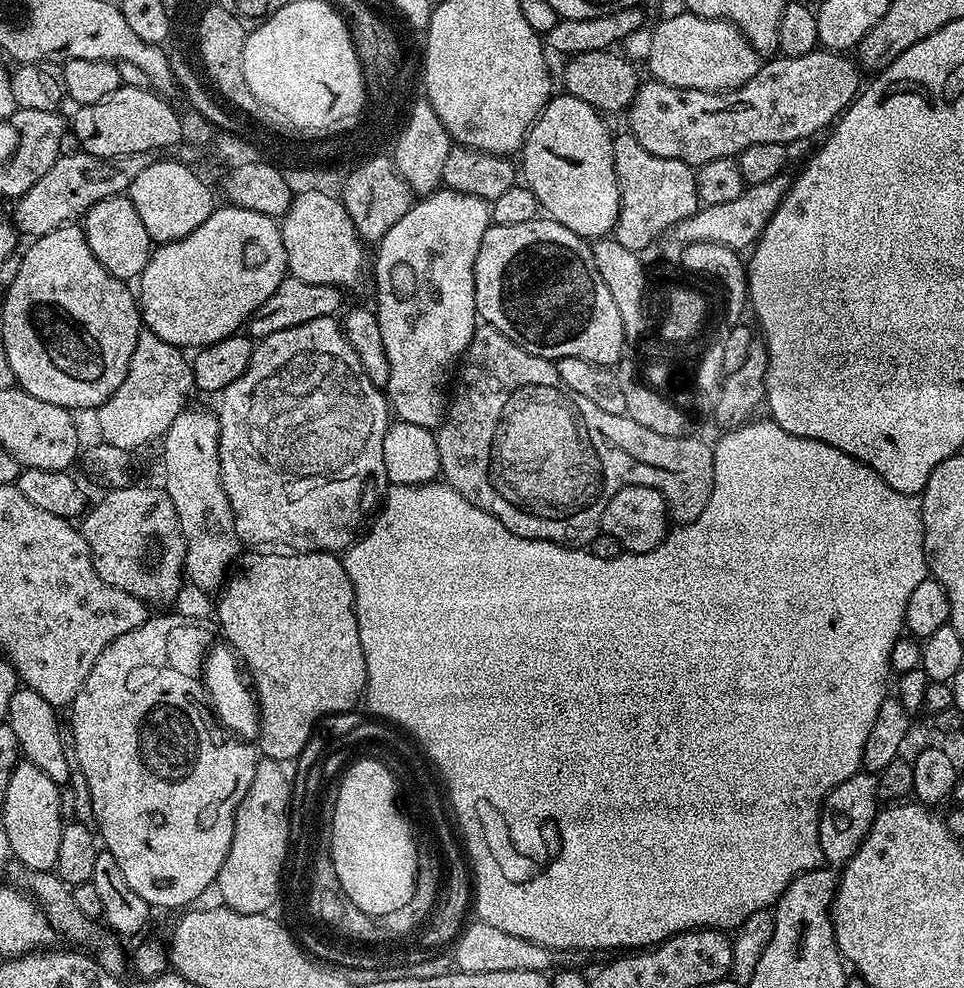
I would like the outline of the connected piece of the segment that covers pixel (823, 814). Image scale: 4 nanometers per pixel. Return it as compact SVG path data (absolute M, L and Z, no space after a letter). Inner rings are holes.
M861 770L828 792L820 808L819 845L829 865L846 864L868 836L878 811L878 780L879 777L875 773Z

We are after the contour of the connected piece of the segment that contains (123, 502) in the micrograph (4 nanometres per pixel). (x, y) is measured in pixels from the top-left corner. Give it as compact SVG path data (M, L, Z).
M140 487L114 488L105 491L104 497L93 508L91 505L87 509L82 520L82 531L90 546L92 565L98 578L102 578L118 590L126 590L126 594L143 600L149 606L168 604L179 594L180 580L185 579L186 542L182 534L182 526L178 522L178 514L174 510L174 502L170 502L168 493L163 487Z

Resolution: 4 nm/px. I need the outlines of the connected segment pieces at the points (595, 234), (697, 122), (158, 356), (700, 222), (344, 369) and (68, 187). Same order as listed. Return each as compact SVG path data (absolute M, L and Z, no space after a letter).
M567 94L553 95L548 105L540 112L540 117L532 123L532 129L528 132L522 149L523 183L527 184L534 198L538 198L547 219L556 220L562 226L566 226L566 230L574 230L574 234L584 237L589 242L607 237L615 229L620 213L620 191L612 149L613 133L608 132L604 120L605 117L586 102L582 102L582 98L574 98Z
M817 50L801 56L780 54L761 63L754 76L733 91L708 92L706 89L675 88L652 78L641 83L635 98L628 105L627 127L636 141L650 150L650 154L658 154L658 158L674 158L693 166L701 166L714 159L739 157L742 150L758 142L778 142L792 146L795 140L804 140L814 135L819 128L827 129L835 125L843 116L845 108L856 99L862 88L862 72L857 61L848 58L847 55L831 50Z
M142 330L130 366L121 386L96 410L98 428L105 443L120 449L136 450L154 438L161 439L170 423L187 405L190 392L195 389L189 357L172 343L164 342L153 332Z
M781 174L770 178L770 182L747 185L744 192L739 194L738 198L731 199L730 202L724 202L722 205L704 204L693 216L676 225L674 237L676 236L677 245L721 244L737 250L751 249L756 241L764 235L774 210L778 210L778 206L792 182L791 175Z
M336 316L314 318L314 322L263 337L253 347L250 366L242 378L230 382L218 400L220 481L234 510L241 545L343 553L354 540L352 527L364 487L368 480L383 481L386 476L382 446L390 405L385 393L366 378L354 346L344 337L341 321Z
M78 151L72 156L60 155L54 162L54 166L50 170L46 170L46 174L42 174L42 178L38 178L38 182L34 182L34 186L30 186L30 190L26 190L26 194L22 194L15 201L14 223L23 235L24 232L28 235L28 238L50 234L54 230L63 228L66 224L79 221L90 210L90 206L94 206L94 202L102 202L111 196L127 193L130 182L134 182L134 178L138 178L138 174L142 174L142 170L146 170L149 163L150 156L146 152L107 158L89 156L87 152L82 151Z

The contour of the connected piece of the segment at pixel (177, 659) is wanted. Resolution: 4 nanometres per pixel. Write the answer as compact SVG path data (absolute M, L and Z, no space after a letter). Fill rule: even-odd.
M153 615L138 630L130 630L114 642L94 662L86 682L82 682L82 690L73 698L70 705L72 711L72 736L70 732L70 748L74 753L74 764L86 776L86 783L93 798L93 810L96 815L96 825L99 839L103 847L118 862L126 882L138 894L138 898L146 898L153 909L180 908L187 909L207 888L215 885L218 874L222 870L222 862L226 862L226 854L230 850L230 842L234 838L234 818L242 798L250 790L250 782L254 782L254 770L258 759L258 748L255 743L245 742L241 737L225 730L218 723L215 715L209 709L199 704L192 696L205 695L205 687L199 679L196 680L188 672L199 673L210 651L212 628L204 620L195 620L192 616L156 616Z

